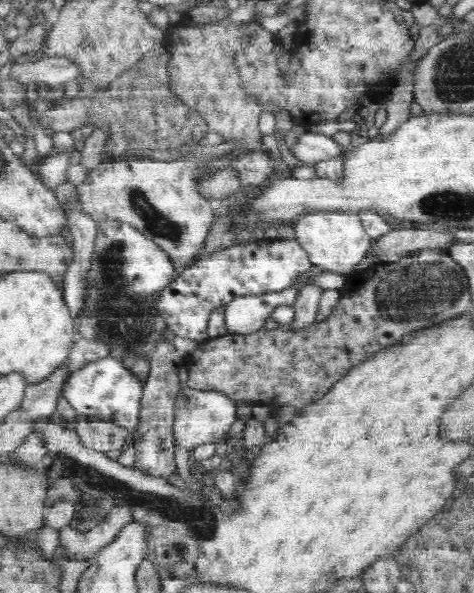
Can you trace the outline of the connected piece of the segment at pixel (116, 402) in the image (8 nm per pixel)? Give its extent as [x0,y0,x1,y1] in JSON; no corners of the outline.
[64,355,144,431]

